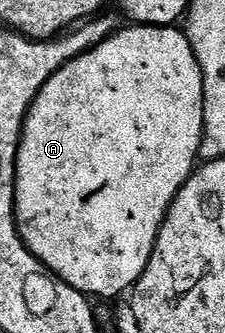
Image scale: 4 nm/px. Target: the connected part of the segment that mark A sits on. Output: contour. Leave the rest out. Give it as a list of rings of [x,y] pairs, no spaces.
[[[139,24],[129,25],[129,30],[117,29],[102,44],[98,44],[92,50],[87,50],[82,56],[67,62],[38,92],[38,96],[32,101],[32,106],[28,109],[28,116],[24,119],[24,132],[20,135],[20,151],[16,153],[16,227],[20,229],[20,238],[28,245],[28,250],[51,274],[57,274],[63,282],[70,284],[78,293],[96,298],[116,298],[119,294],[127,295],[132,287],[142,276],[146,264],[150,260],[152,250],[156,246],[156,238],[160,235],[160,226],[168,214],[168,209],[172,207],[172,202],[176,198],[176,193],[186,184],[186,180],[197,169],[200,158],[200,145],[204,139],[204,77],[200,71],[198,60],[194,56],[194,48],[190,44],[187,33],[176,26],[141,26]]]

